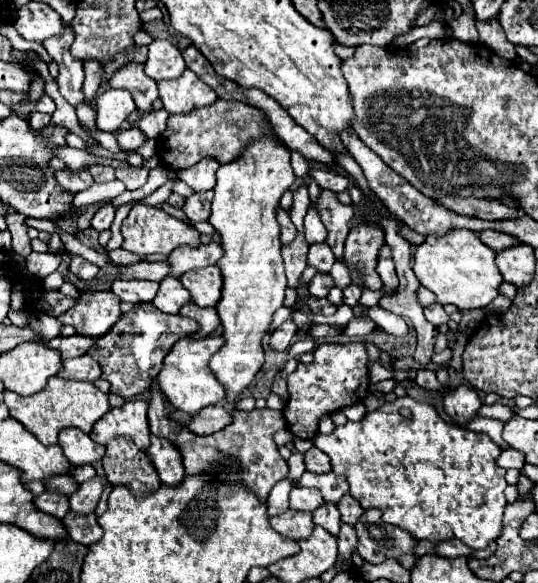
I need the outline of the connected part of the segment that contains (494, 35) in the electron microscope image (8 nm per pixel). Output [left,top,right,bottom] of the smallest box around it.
[476,19,518,61]

